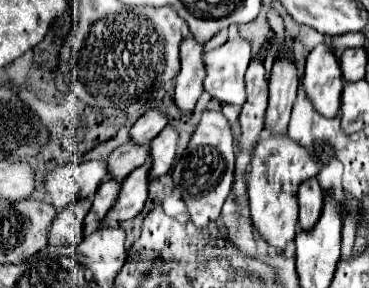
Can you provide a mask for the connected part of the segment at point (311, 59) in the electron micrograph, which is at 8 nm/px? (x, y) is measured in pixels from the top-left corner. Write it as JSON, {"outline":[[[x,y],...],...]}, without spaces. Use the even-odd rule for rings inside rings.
{"outline":[[[328,39],[308,55],[302,87],[320,115],[328,119],[338,115],[344,79],[340,73],[338,57],[334,55]]]}

